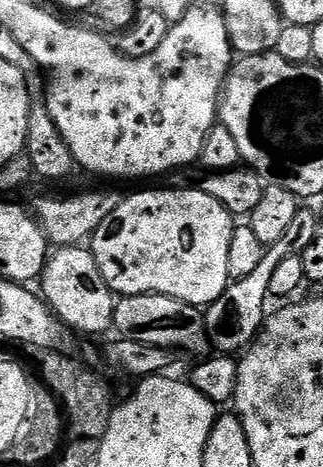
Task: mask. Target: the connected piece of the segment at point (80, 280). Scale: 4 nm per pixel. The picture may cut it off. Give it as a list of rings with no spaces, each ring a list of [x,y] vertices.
[[[56,247],[48,255],[47,265],[43,267],[42,284],[42,299],[46,300],[47,307],[72,333],[84,332],[87,336],[99,336],[106,328],[110,329],[114,325],[117,296],[105,282],[105,278],[101,278],[101,270],[90,247]]]

